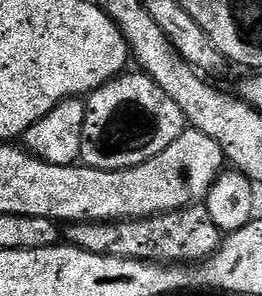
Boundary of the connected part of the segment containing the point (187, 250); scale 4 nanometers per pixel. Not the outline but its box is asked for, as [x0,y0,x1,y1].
[65,204,219,266]

